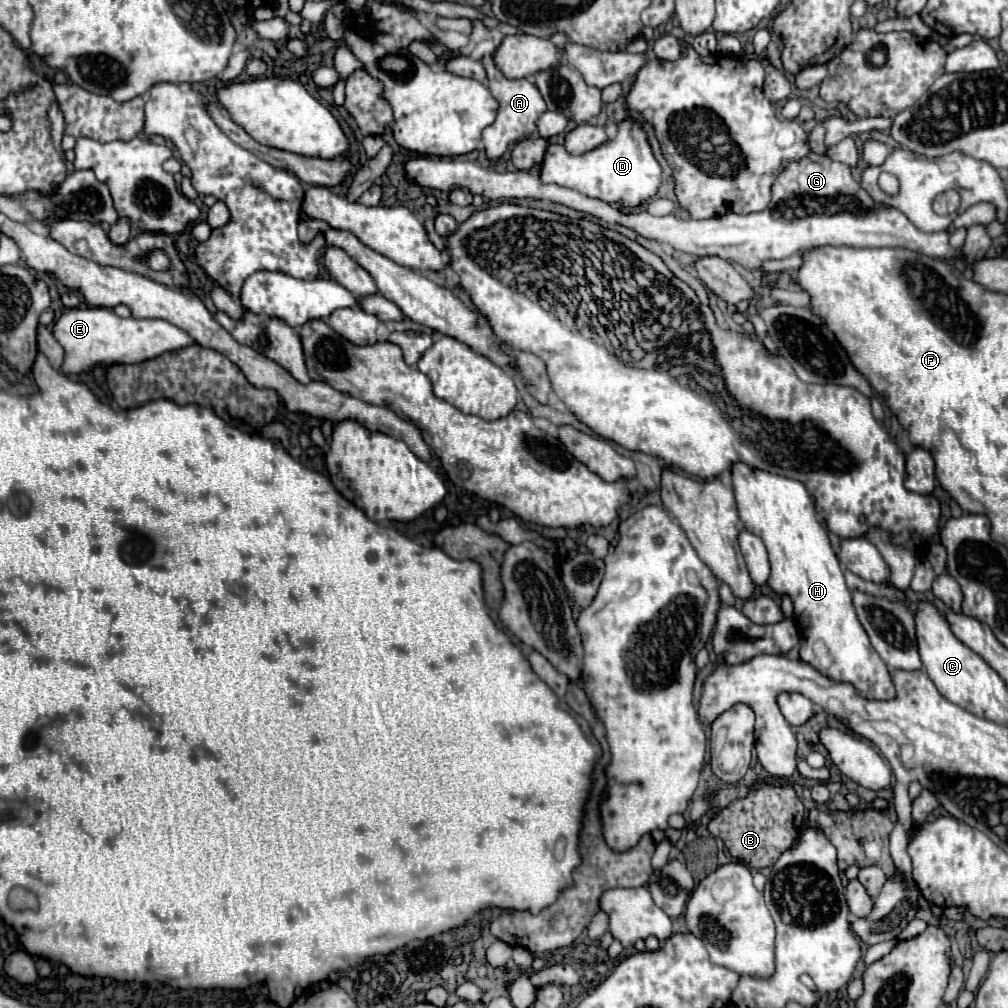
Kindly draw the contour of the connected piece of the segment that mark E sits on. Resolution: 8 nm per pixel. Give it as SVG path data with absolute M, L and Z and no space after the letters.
M71 307L65 309L53 323L53 337L65 349L65 361L61 371L65 375L77 375L93 369L95 365L119 365L141 363L145 359L159 357L165 351L181 349L195 343L185 331L163 319L121 319L107 307Z

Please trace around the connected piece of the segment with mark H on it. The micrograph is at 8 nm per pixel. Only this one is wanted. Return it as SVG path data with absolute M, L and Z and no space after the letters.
M735 463L731 475L733 475L733 493L737 499L741 523L747 531L761 537L767 547L769 563L771 563L771 575L767 583L775 593L779 595L787 593L793 599L795 623L801 631L801 661L813 665L821 675L833 681L851 683L857 689L857 693L865 699L877 699L877 701L893 699L895 697L893 677L885 661L877 657L877 651L873 649L865 629L861 629L861 623L857 621L857 613L853 613L853 595L845 585L845 577L835 557L835 551L829 543L827 529L817 521L813 499L807 493L805 485L795 479L753 469L745 463Z

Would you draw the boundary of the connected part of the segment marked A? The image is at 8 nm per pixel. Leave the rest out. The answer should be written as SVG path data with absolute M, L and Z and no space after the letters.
M483 57L481 63L485 65L487 71L487 79L489 79L489 91L493 93L495 101L499 103L499 111L497 111L497 119L483 129L483 147L487 149L489 159L499 159L509 145L513 145L513 141L519 141L521 137L533 133L537 127L537 119L541 113L547 111L547 105L541 97L541 91L537 89L537 85L531 79L507 79L497 65L493 63L491 57Z

